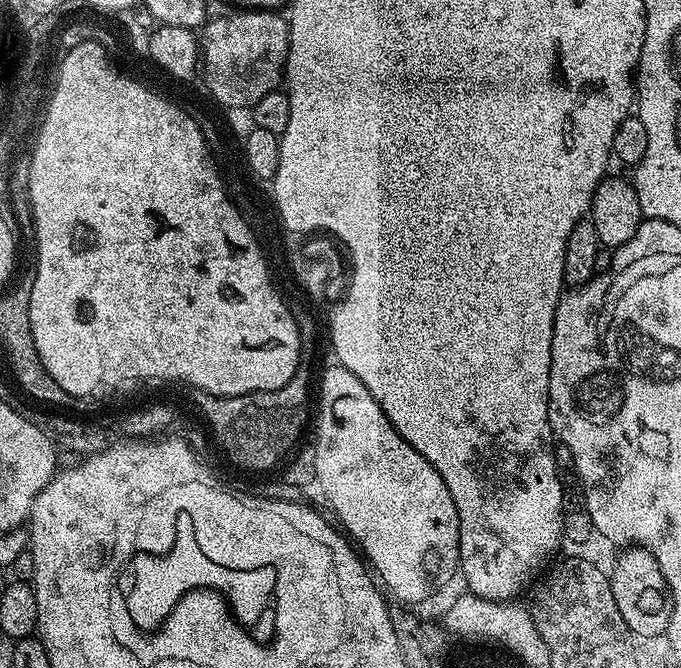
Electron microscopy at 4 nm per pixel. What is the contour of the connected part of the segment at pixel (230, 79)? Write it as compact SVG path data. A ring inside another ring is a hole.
M238 12L213 15L205 23L198 36L200 46L199 63L202 65L202 80L208 83L207 95L225 109L248 107L258 102L265 94L277 91L284 80L284 60L288 57L288 22L283 15L276 12Z

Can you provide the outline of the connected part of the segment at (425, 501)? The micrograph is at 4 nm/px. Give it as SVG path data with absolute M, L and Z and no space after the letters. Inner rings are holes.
M324 368L322 373L325 376L321 390L322 419L320 440L316 443L318 492L324 495L333 514L340 519L339 527L354 541L378 580L380 575L379 583L392 591L396 602L404 606L420 604L430 599L439 588L446 587L452 575L455 577L458 572L460 519L454 498L450 498L450 490L446 490L442 474L438 474L438 470L434 470L434 466L430 466L414 446L400 437L398 430L394 430L386 418L382 406L378 406L370 390L366 390L350 370L343 368L341 372L332 372Z

